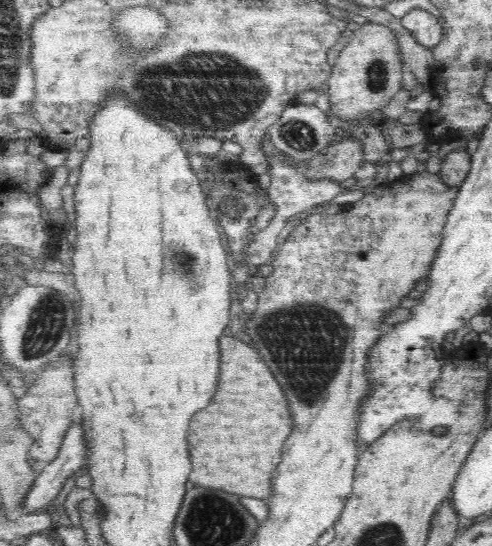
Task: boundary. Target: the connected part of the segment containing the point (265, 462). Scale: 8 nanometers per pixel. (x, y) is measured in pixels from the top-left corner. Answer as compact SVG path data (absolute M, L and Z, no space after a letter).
M221 337L221 375L219 375L217 393L213 397L213 403L209 403L209 407L193 415L193 423L189 427L187 439L189 439L189 453L193 459L193 473L189 475L189 481L193 481L199 487L215 487L245 497L255 497L255 499L269 497L273 493L271 473L281 461L283 443L291 435L291 429L293 421L287 397L279 387L279 383L269 373L261 355L243 341L239 341L237 337Z

